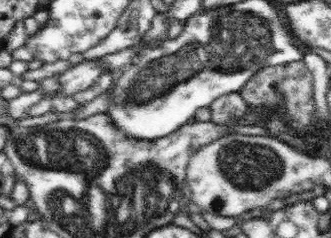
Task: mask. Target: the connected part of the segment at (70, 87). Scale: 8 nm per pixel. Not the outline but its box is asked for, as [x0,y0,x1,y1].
[58,58,105,95]

